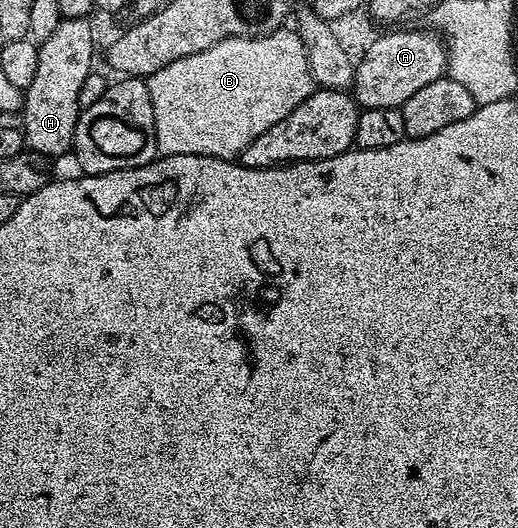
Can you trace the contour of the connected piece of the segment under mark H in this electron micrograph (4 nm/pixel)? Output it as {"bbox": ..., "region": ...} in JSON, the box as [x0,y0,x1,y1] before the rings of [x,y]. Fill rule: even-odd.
{"bbox":[21,18,95,160],"region":[[[64,18],[61,24],[57,24],[57,29],[53,31],[53,36],[49,36],[49,40],[38,43],[37,73],[33,76],[33,84],[29,84],[23,95],[21,129],[26,145],[49,160],[61,157],[66,150],[68,153],[75,144],[75,129],[81,109],[81,84],[85,84],[85,76],[93,73],[91,61],[95,58],[95,34],[91,31],[91,24],[86,18]]]}

